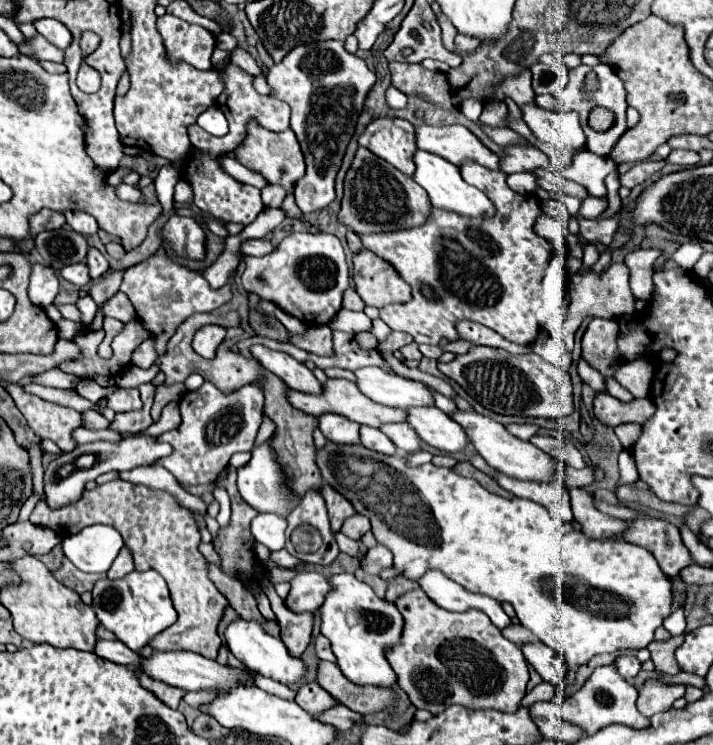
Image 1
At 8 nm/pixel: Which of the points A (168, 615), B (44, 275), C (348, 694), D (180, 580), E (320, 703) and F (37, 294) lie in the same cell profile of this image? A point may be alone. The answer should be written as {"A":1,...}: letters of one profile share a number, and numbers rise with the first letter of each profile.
{"A":1,"B":2,"C":3,"D":4,"E":5,"F":2}

